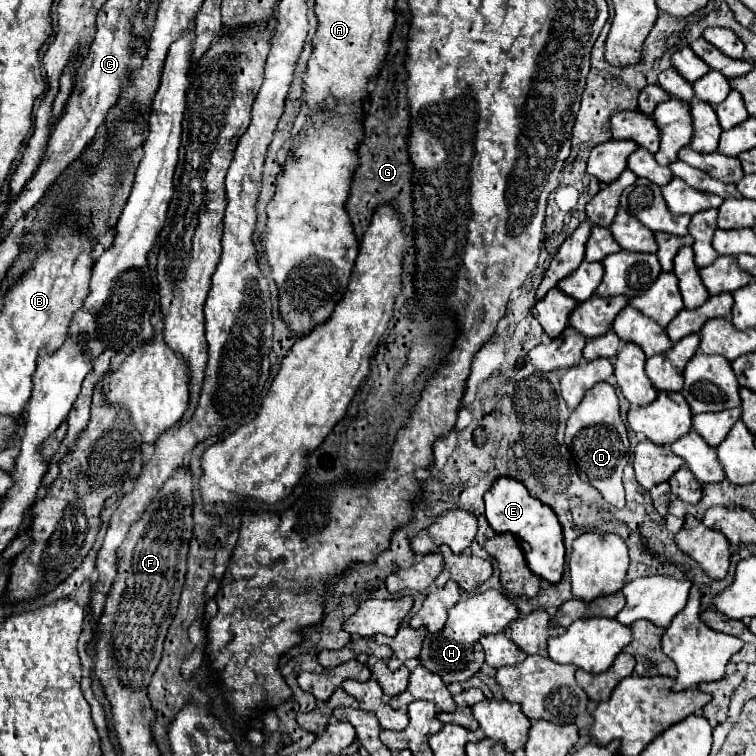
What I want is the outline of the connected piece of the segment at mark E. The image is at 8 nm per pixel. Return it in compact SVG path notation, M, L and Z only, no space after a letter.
M510 477L496 479L490 491L484 495L484 503L486 519L496 533L512 533L530 545L530 551L524 553L530 571L548 583L558 583L564 573L564 539L556 513L548 505L534 499L520 481Z

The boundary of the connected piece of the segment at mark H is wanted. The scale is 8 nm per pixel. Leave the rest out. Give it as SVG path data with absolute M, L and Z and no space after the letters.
M488 589L486 593L480 593L468 601L460 599L448 611L448 621L446 621L444 629L428 635L424 639L422 651L418 657L420 665L426 667L428 671L440 675L446 685L456 683L456 681L460 681L460 683L466 681L474 673L478 673L484 663L484 651L480 645L480 637L506 629L510 625L510 621L514 621L516 617L518 617L516 605L496 589Z

